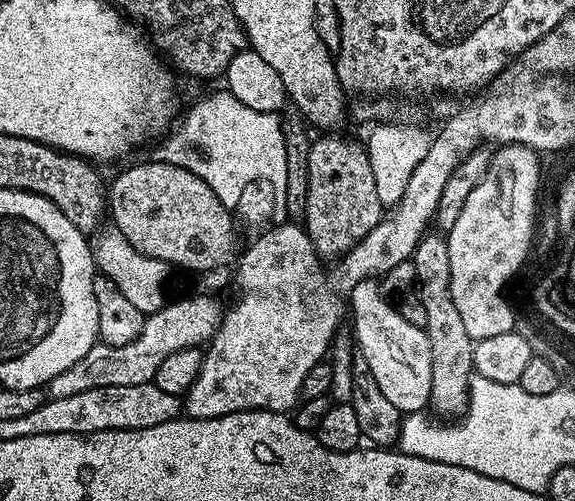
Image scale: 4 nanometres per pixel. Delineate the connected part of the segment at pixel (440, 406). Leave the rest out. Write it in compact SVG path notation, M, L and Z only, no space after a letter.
M427 232L419 240L412 256L412 262L415 264L416 292L420 303L426 309L427 324L423 328L428 338L431 340L431 396L429 397L430 409L433 409L441 418L459 418L464 414L469 406L471 397L470 384L473 381L474 356L473 338L469 337L467 328L464 327L464 321L460 317L459 308L455 305L455 300L451 297L451 252L449 248L449 239L441 232Z

